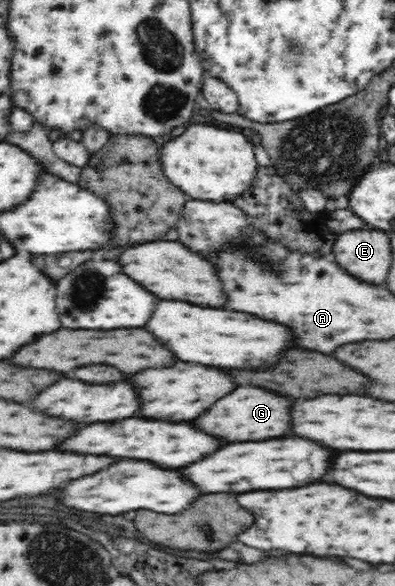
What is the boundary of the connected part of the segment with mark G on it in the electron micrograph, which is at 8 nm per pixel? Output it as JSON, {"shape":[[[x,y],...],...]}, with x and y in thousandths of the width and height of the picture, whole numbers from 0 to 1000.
{"shape":[[[658,660],[603,664],[572,681],[552,684],[532,705],[496,718],[496,729],[562,746],[572,753],[653,753],[653,749],[694,749],[729,742],[724,735],[724,688],[734,688],[719,674],[694,674],[689,667]]]}

